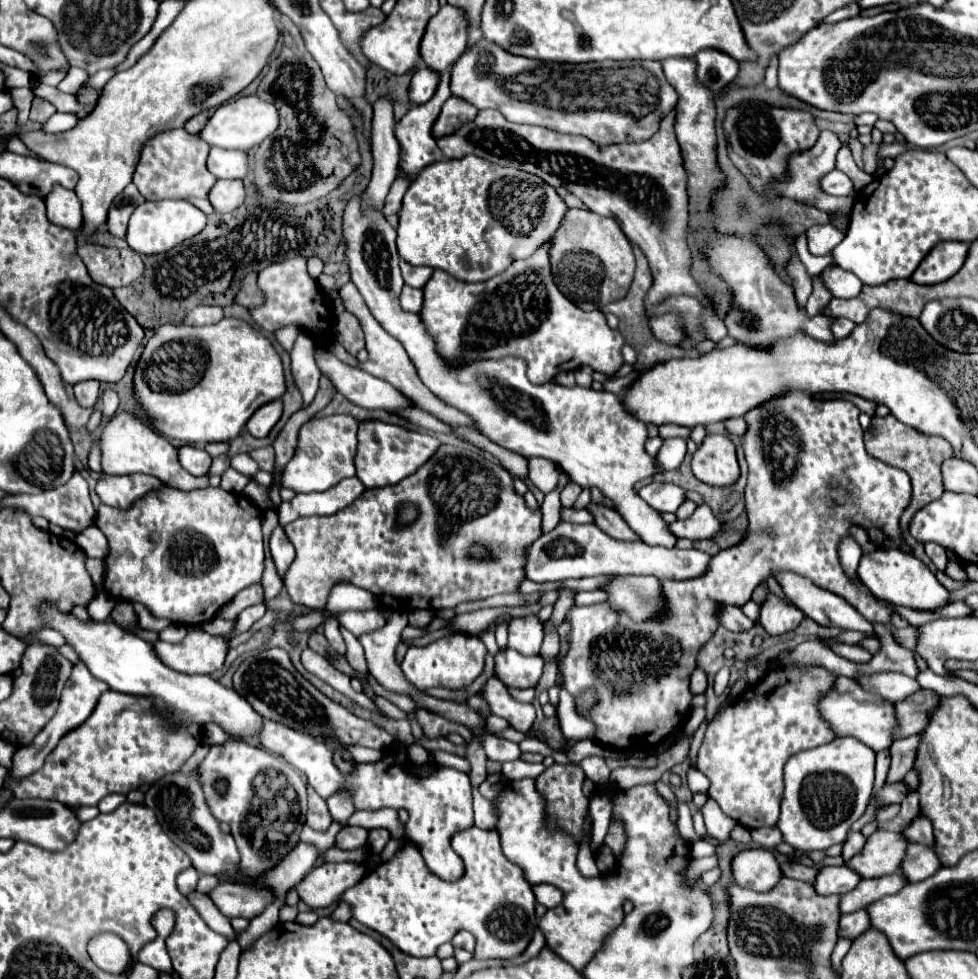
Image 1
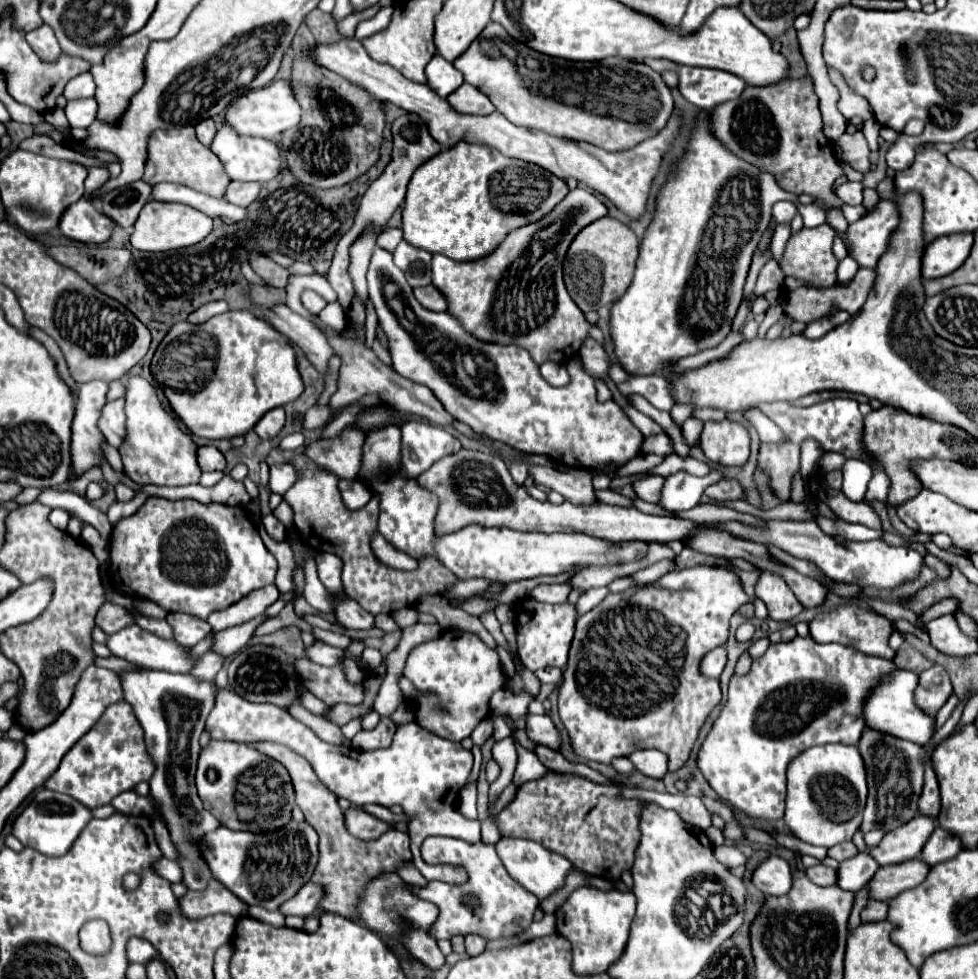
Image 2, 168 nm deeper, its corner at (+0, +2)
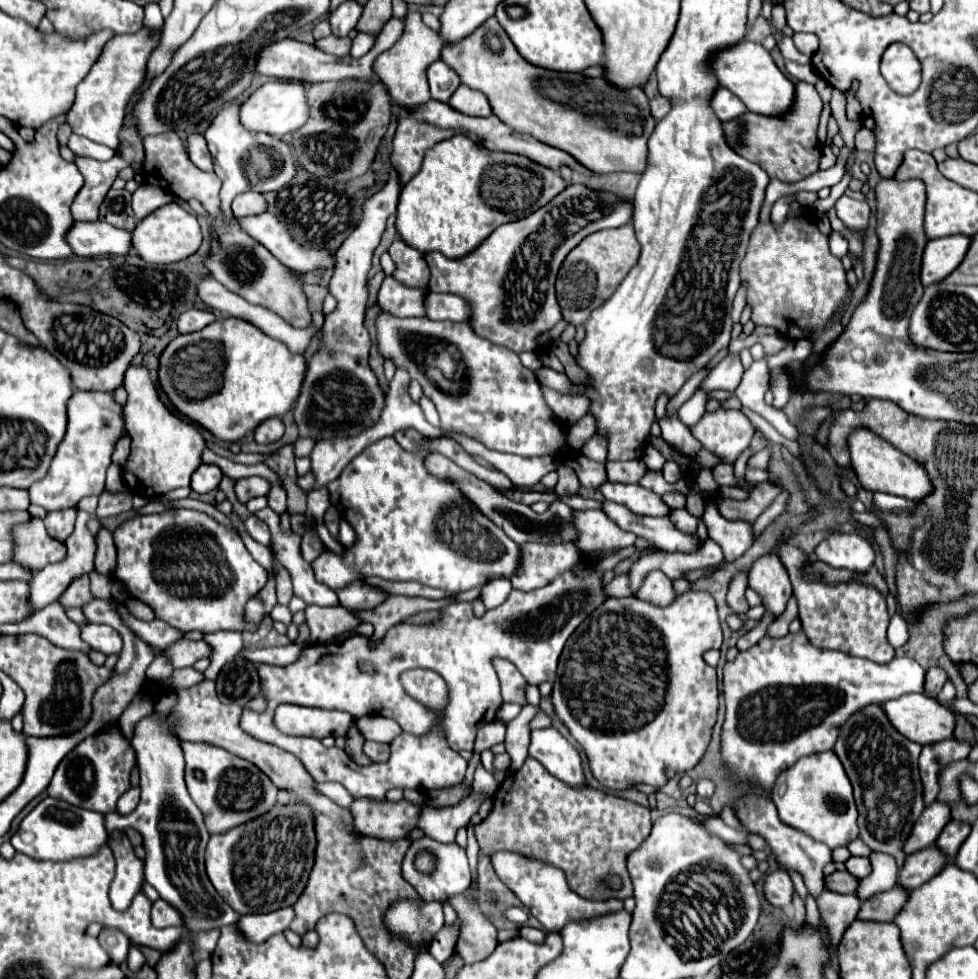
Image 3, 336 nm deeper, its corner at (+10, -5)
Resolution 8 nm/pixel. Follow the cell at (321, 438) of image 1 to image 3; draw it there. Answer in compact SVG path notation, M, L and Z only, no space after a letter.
M251 476L251 478L241 478L237 480L235 484L235 492L237 492L237 498L245 504L249 502L251 498L255 496L265 496L269 494L271 490L271 484L267 480L261 480L261 476Z

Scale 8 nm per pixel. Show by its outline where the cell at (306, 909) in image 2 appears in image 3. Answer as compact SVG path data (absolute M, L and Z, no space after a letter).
M291 906L269 912L269 914L249 914L237 922L239 930L253 942L263 942L265 938L283 932L289 928L291 920L295 918L295 910Z

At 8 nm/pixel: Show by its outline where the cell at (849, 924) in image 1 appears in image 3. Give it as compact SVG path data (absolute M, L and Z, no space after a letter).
M893 886L887 892L879 892L861 904L857 914L859 920L871 922L893 922L893 916L901 910L903 902L907 900L907 892L901 886Z

